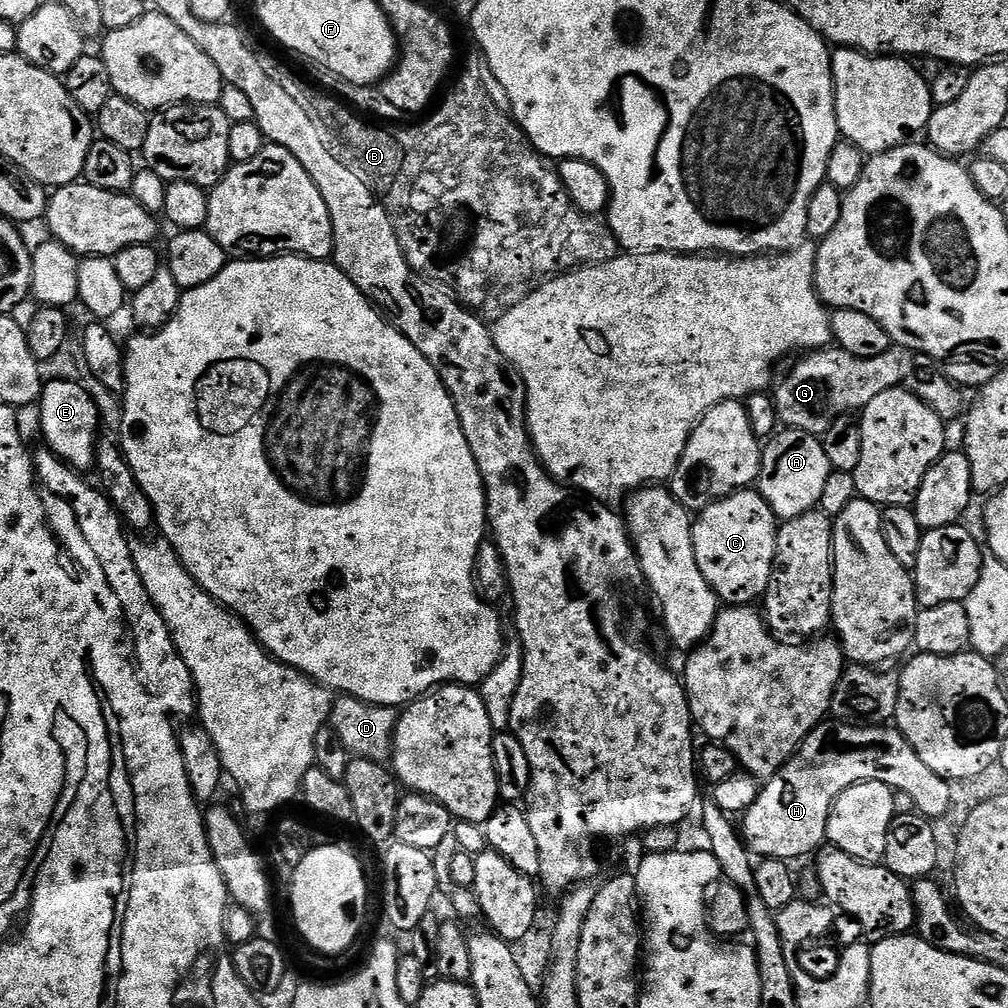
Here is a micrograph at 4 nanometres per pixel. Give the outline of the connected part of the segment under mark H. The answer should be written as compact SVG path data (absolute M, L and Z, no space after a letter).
M822 722L802 741L795 756L791 756L782 766L782 770L778 770L778 774L761 787L754 806L750 806L747 812L743 813L744 844L753 857L796 862L799 856L808 856L812 851L815 853L825 843L828 834L828 819L834 801L847 788L861 784L864 780L882 782L896 792L910 794L910 798L914 798L916 812L919 815L935 818L946 814L946 810L950 810L949 781L934 774L934 770L930 770L926 762L918 758L914 746L910 746L910 742L902 735L899 728L843 722L828 723Z

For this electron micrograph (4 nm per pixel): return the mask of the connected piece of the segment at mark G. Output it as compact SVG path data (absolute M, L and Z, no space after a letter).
M836 346L813 351L800 359L804 358L781 378L780 385L779 380L775 385L776 418L784 428L797 428L819 437L830 430L838 417L859 413L878 394L907 385L914 371L913 353L899 346L888 348L878 358L858 358Z

